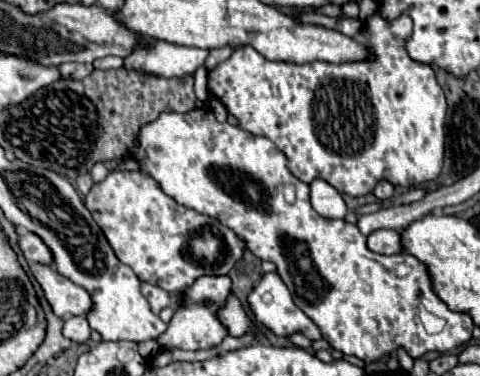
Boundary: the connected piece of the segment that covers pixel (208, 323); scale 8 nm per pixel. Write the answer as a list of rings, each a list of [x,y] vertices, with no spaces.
[[[203,276],[195,280],[195,284],[185,290],[185,300],[175,308],[175,314],[167,326],[167,332],[159,338],[159,344],[183,348],[183,350],[207,350],[207,348],[219,346],[227,336],[227,330],[217,320],[215,310],[225,302],[231,286],[232,281],[229,276]]]

